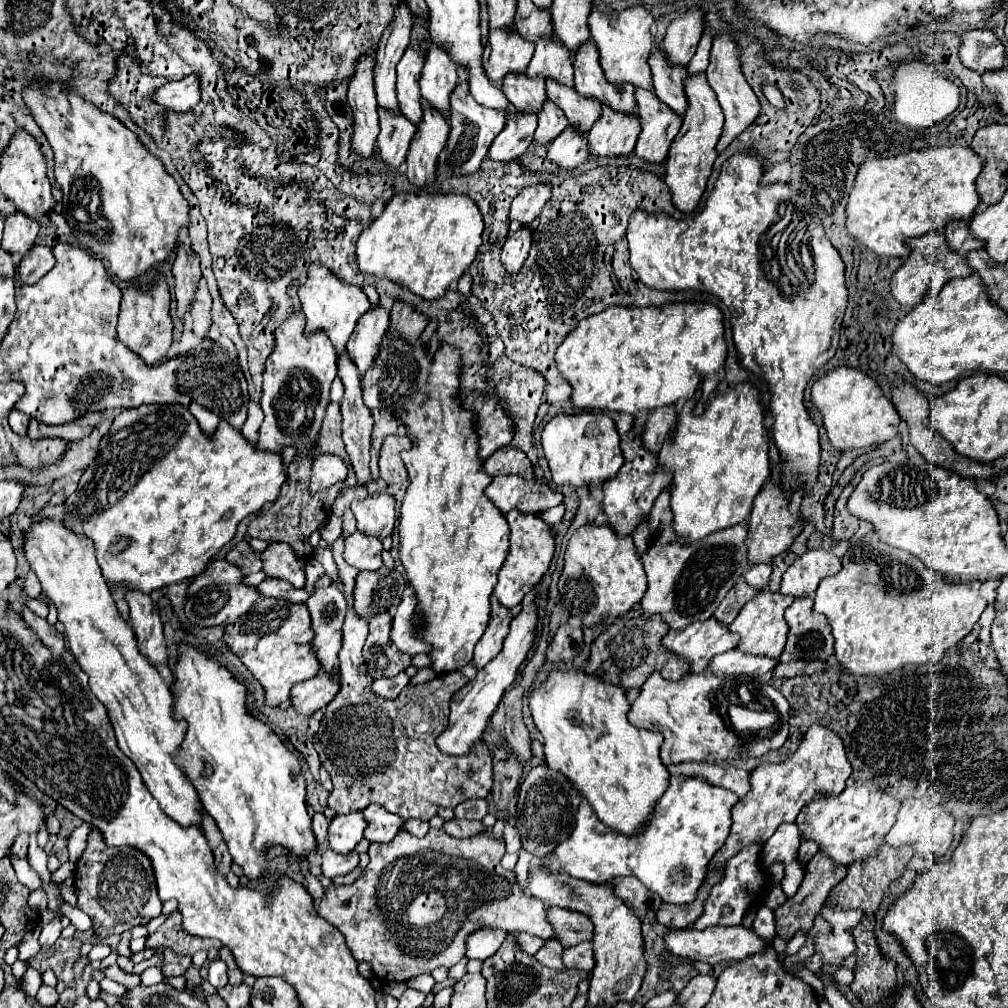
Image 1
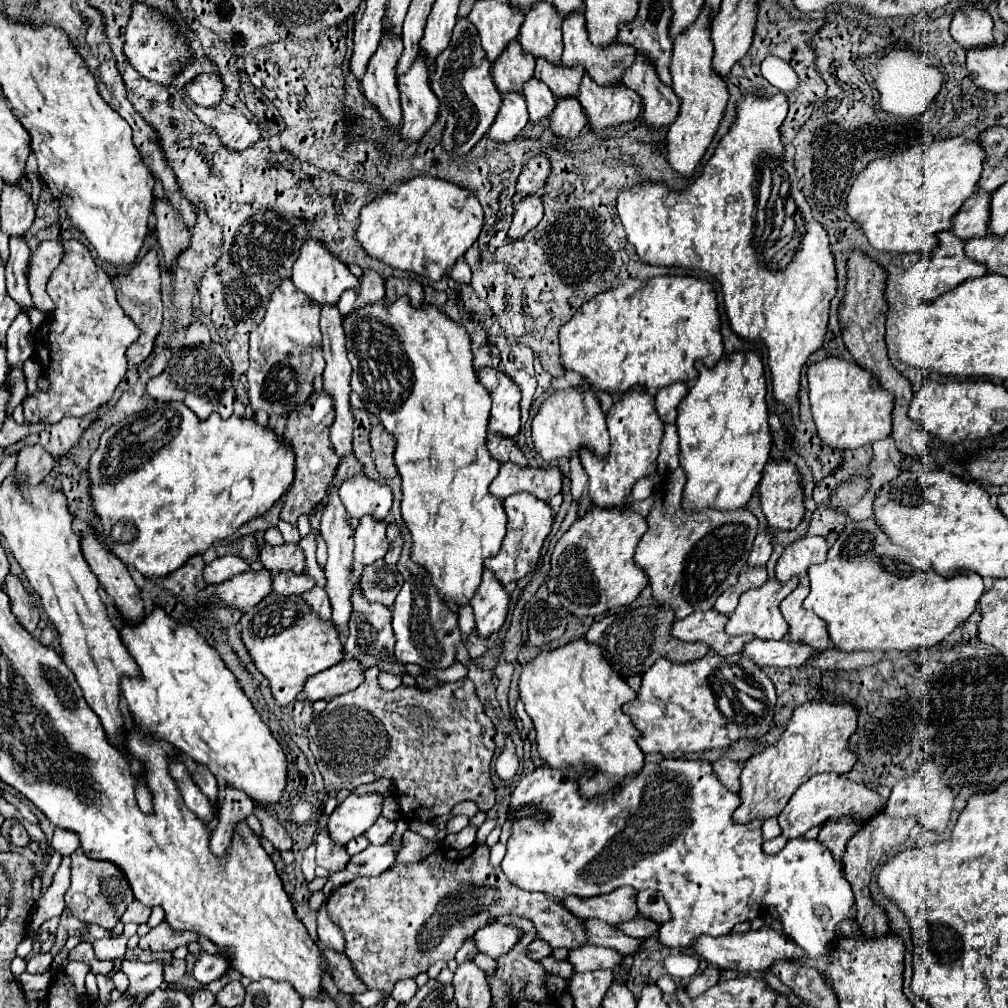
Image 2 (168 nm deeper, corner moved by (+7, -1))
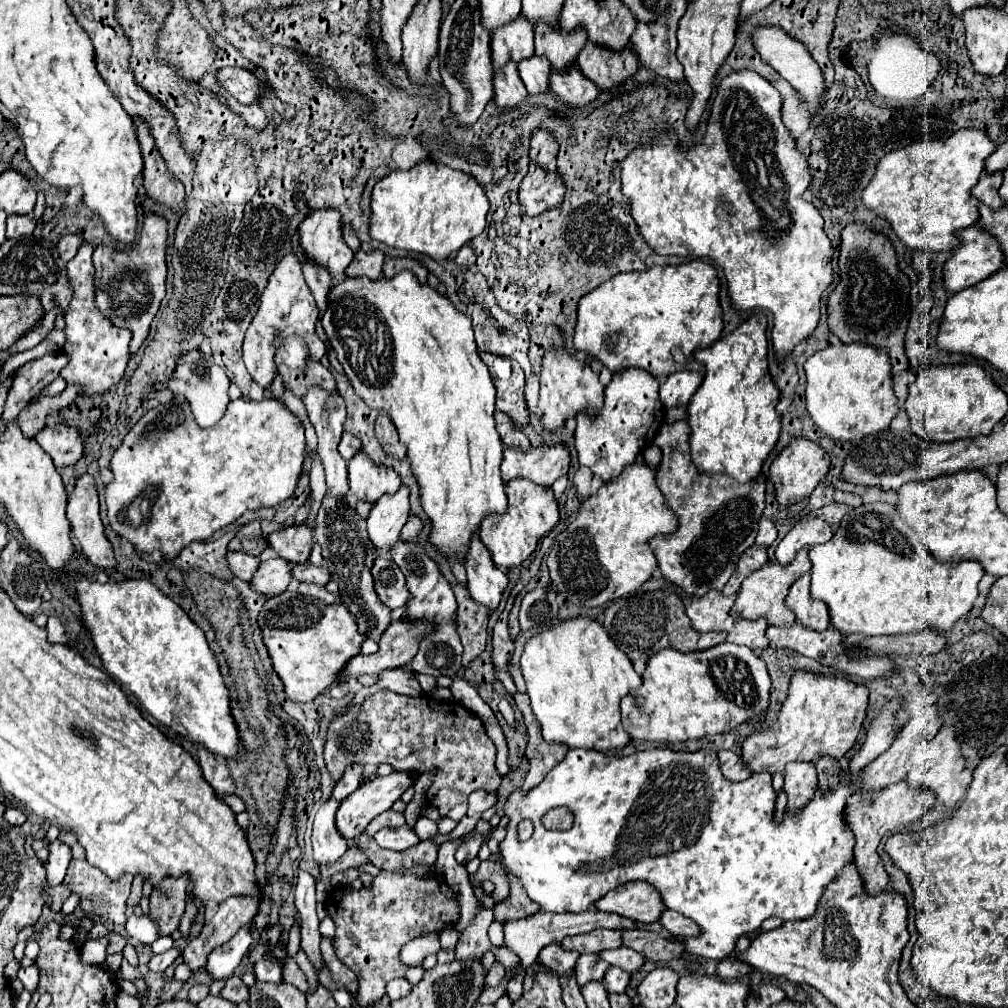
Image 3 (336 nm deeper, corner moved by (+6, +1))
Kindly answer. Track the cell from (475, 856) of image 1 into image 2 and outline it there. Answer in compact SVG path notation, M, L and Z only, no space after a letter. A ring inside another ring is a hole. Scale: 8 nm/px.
M473 844L465 850L441 848L421 862L399 864L373 878L355 878L339 886L335 894L329 896L325 908L329 918L343 932L345 956L351 960L357 978L367 986L367 990L379 990L385 994L385 998L389 998L397 980L415 978L417 974L427 972L427 968L437 960L449 962L465 938L473 936L487 924L489 918L495 918L499 914L519 914L531 918L539 938L549 942L553 948L567 948L571 952L573 948L581 948L587 942L583 920L573 916L563 904L551 900L549 896L543 896L543 892L525 892L521 888L515 888L501 870L489 864L489 846L479 844Z

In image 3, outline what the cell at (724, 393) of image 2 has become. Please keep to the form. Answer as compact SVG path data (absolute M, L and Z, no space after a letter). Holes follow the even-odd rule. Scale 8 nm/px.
M756 314L738 330L722 336L714 346L696 350L692 358L704 366L700 384L698 372L674 372L660 386L664 408L686 406L690 424L690 452L702 474L726 474L740 484L754 480L780 436L780 416L776 414L778 388L768 372L768 320ZM696 386L700 386L696 390ZM696 392L696 394L694 394ZM694 394L694 396L692 396ZM688 398L692 398L688 402Z

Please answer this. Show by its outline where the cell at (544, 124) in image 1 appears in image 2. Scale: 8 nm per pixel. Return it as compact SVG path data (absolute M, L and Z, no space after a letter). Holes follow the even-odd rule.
M527 80L527 84L523 84L523 96L529 106L531 122L547 118L555 108L555 96L551 96L551 90L547 88L547 84L541 84L541 80Z

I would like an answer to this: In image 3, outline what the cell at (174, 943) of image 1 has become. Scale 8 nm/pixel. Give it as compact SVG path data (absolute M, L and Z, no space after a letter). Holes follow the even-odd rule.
M188 874L157 882L150 898L150 920L158 926L160 936L172 936L184 916Z

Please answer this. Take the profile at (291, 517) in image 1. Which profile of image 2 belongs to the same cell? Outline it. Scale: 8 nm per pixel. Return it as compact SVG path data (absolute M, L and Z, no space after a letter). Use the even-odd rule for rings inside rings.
M311 392L311 400L307 404L301 404L299 408L293 408L289 412L287 428L283 434L283 440L291 444L295 452L295 480L293 480L293 490L285 494L285 506L281 512L281 520L289 524L297 524L297 518L301 514L309 514L309 510L325 498L327 484L337 472L339 466L339 456L335 456L335 448L329 440L329 428L335 420L335 408L331 396L327 392ZM321 460L321 464L319 464Z

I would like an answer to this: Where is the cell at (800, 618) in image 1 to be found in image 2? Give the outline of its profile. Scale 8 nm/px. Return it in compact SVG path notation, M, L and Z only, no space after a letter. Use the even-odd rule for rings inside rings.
M801 580L799 586L781 602L781 614L789 624L789 638L797 642L807 642L815 652L823 652L829 642L825 622L803 608L803 600L809 594L809 582Z

